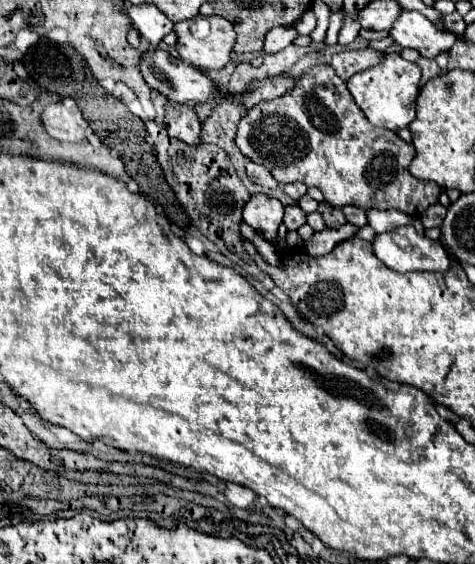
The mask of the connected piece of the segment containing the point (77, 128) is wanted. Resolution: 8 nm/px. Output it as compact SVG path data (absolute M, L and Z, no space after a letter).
M72 98L48 104L42 112L46 132L60 142L84 142L88 122Z

